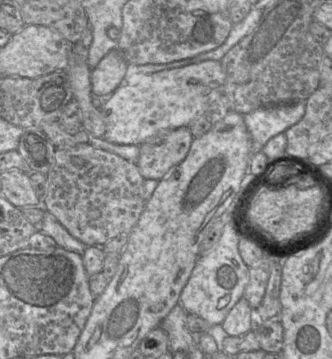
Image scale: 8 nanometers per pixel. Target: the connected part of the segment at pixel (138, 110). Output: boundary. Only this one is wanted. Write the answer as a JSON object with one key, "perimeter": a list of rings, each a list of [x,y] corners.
{"perimeter":[[[205,60],[144,76],[136,85],[121,84],[99,108],[106,117],[104,140],[122,145],[141,145],[161,131],[187,127],[224,91],[221,62]]]}

